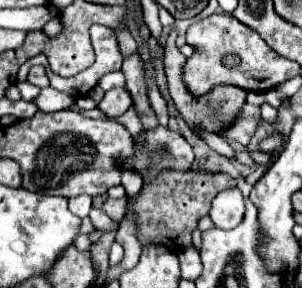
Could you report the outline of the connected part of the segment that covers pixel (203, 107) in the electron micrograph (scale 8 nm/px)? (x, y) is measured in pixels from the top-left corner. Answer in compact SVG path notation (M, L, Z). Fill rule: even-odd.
M176 31L170 33L170 37L168 37L168 41L166 41L166 47L164 47L164 69L166 69L166 77L168 77L170 97L172 97L174 105L176 105L176 109L180 111L180 115L184 117L184 121L186 121L190 127L202 125L202 127L208 129L208 131L218 131L218 129L222 129L222 127L234 123L236 115L238 115L240 109L244 107L244 99L246 99L244 95L246 95L246 91L242 91L240 87L232 87L232 85L226 85L226 87L220 87L220 85L218 85L212 93L204 95L202 99L192 99L190 93L186 91L184 83L182 83L182 67L184 67L186 57L178 51L174 39L176 39Z

